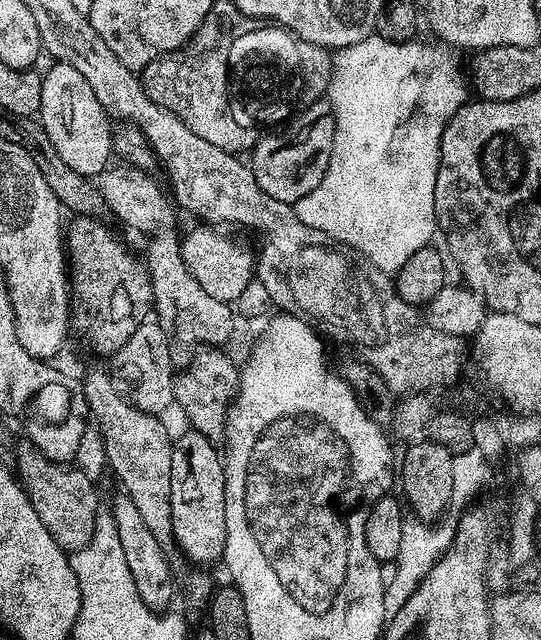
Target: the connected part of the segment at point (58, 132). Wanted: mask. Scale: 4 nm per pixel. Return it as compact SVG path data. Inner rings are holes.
M62 63L52 66L48 73L42 74L41 107L37 120L45 135L49 135L53 151L61 155L68 167L73 167L73 171L82 177L98 178L108 168L110 157L113 157L113 125L110 125L109 114L102 101L97 99L95 89L89 87L82 77L81 71Z

